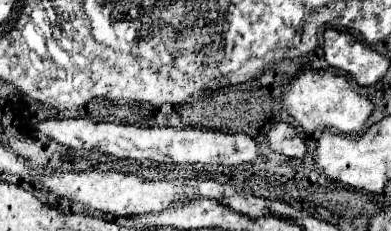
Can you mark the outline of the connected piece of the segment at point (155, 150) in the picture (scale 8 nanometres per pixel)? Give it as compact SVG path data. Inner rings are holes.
M48 119L38 123L40 133L56 139L70 149L88 149L114 155L118 159L152 159L158 163L200 163L200 165L242 165L258 157L258 145L246 135L226 135L200 129L168 129L168 127L134 127L116 123L92 123L90 119Z

